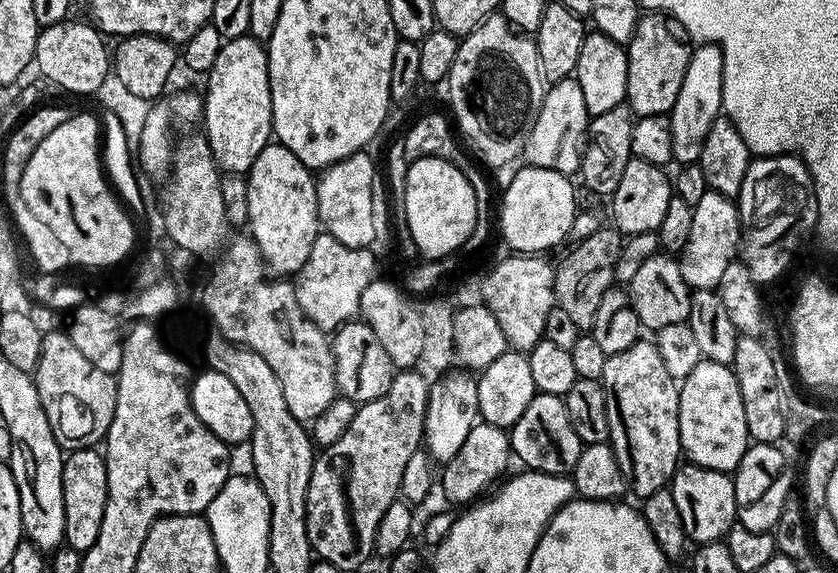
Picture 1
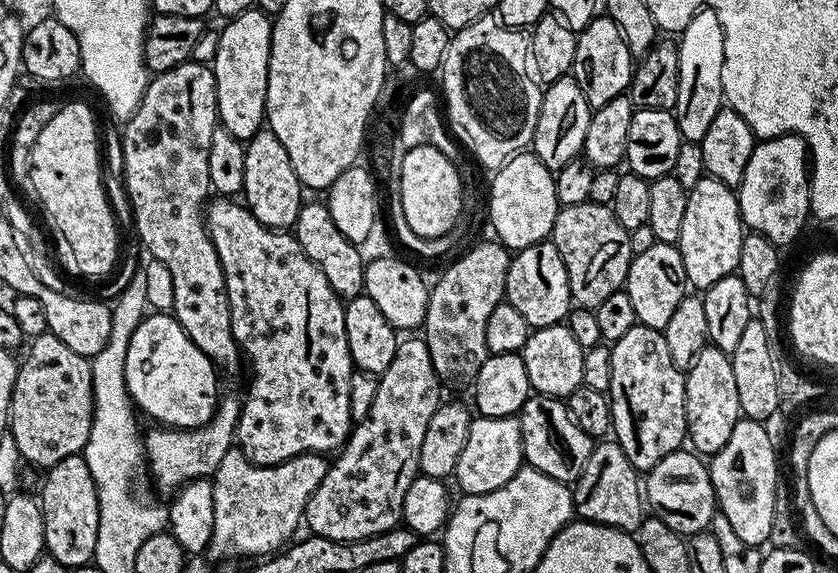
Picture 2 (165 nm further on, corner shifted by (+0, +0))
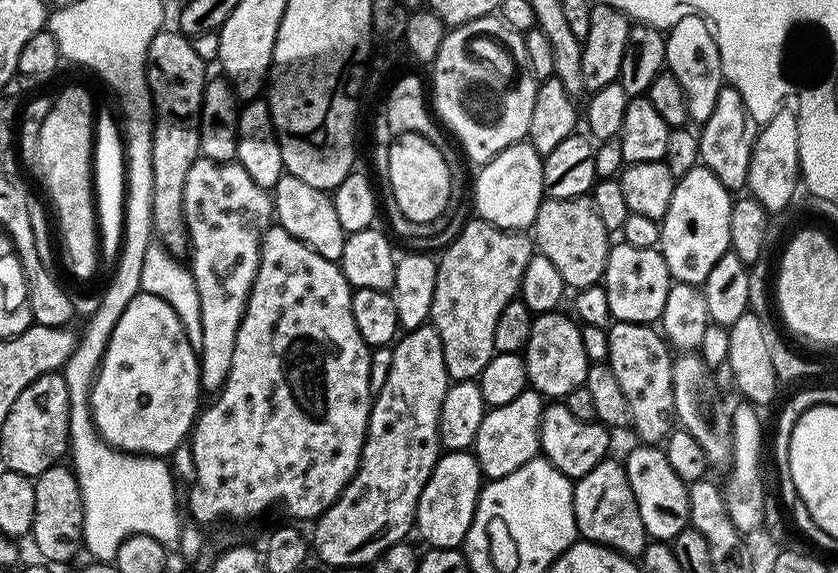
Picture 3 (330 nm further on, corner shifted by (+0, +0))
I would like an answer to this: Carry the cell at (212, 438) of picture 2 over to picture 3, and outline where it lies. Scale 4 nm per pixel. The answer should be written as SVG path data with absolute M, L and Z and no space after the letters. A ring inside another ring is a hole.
M208 154L201 155L186 173L186 186L182 190L184 224L188 228L188 252L192 256L190 267L200 303L198 331L204 336L212 336L212 345L208 348L208 364L206 360L206 388L212 394L220 391L230 370L238 326L244 317L248 295L258 274L260 239L264 237L265 230L274 224L274 200L269 189L256 185L254 178L250 178L250 174L246 174L246 170L238 162L231 163L219 164L218 161L211 160Z

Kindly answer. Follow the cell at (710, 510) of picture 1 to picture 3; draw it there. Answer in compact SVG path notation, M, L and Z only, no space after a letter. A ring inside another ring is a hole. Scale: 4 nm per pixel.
M639 446L623 461L630 478L630 490L634 490L634 502L638 502L638 514L642 514L642 526L656 542L671 542L690 524L690 498L688 484L674 472L670 458L660 446Z

